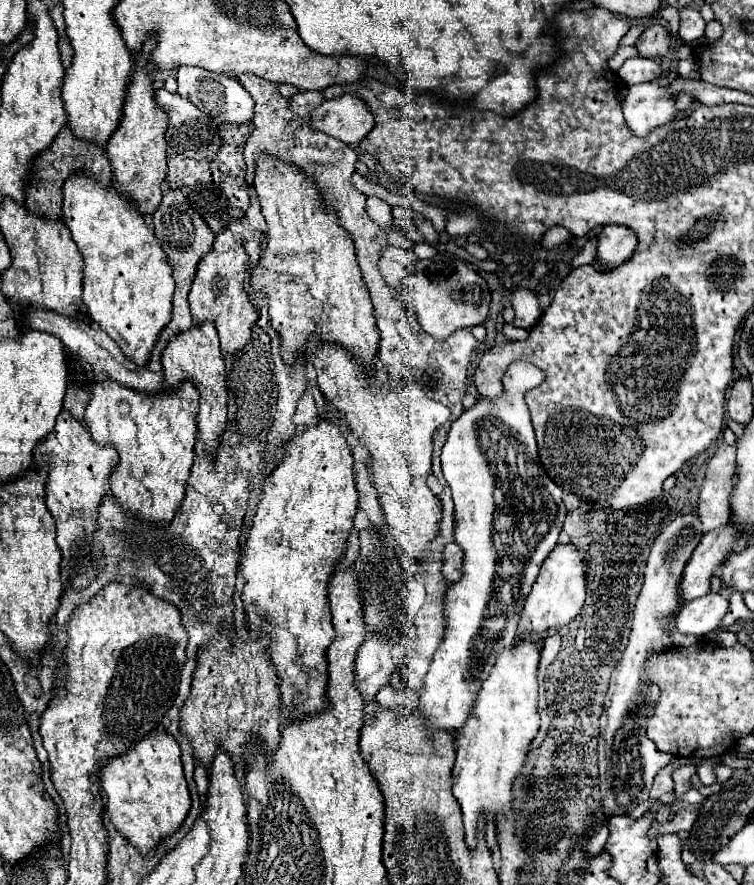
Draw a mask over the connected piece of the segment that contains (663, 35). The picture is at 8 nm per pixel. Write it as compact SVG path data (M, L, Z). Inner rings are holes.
M650 25L636 43L640 57L664 57L670 51L672 37L666 27Z

